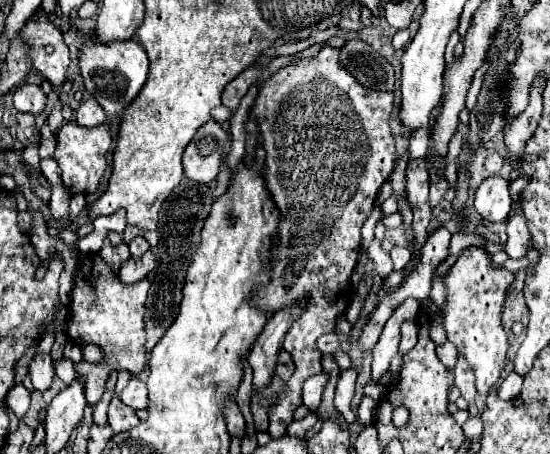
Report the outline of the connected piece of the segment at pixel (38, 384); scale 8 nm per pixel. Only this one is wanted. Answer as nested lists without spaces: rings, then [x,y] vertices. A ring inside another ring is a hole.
[[[36,354],[30,362],[30,368],[28,368],[28,374],[30,374],[30,380],[32,380],[32,386],[36,390],[48,390],[52,380],[54,380],[54,362],[52,362],[52,356],[50,354]]]

